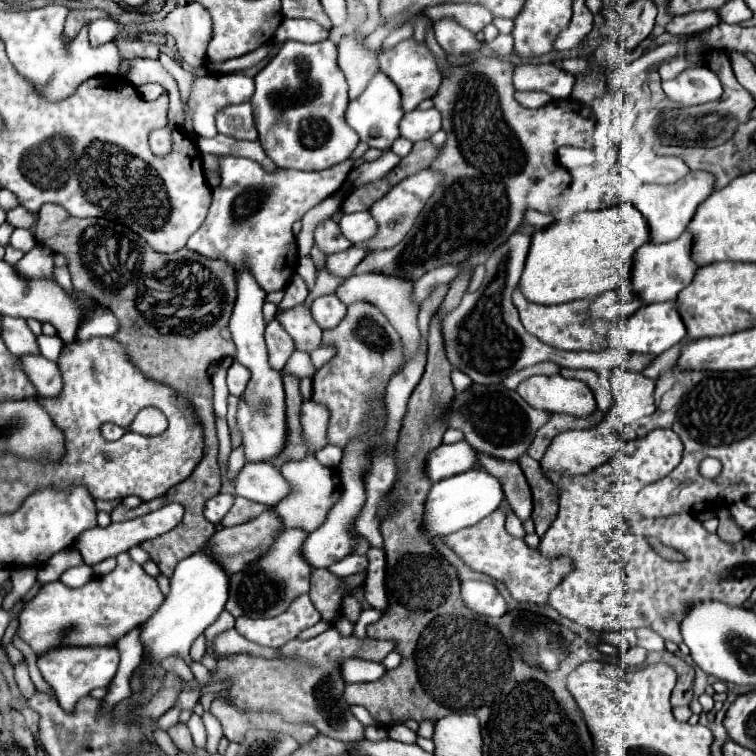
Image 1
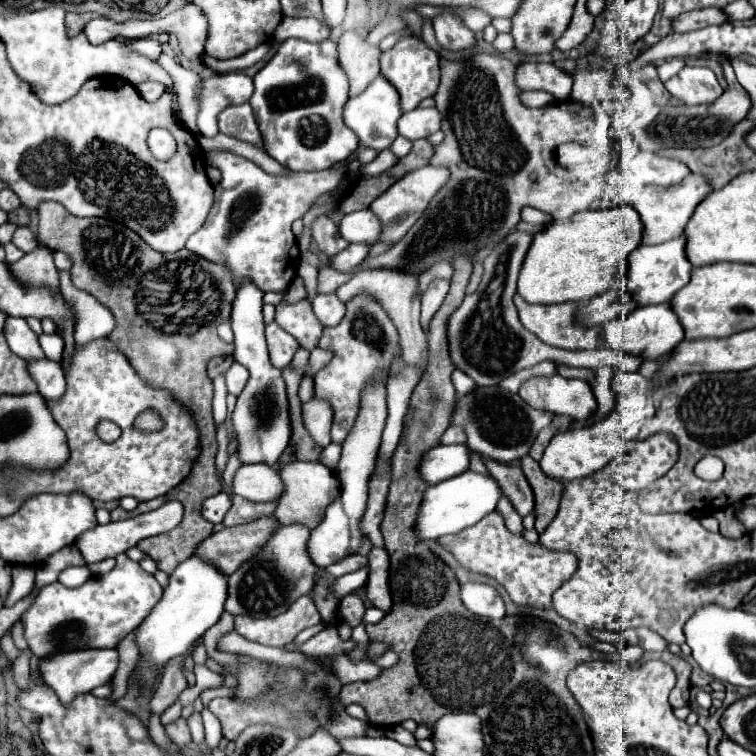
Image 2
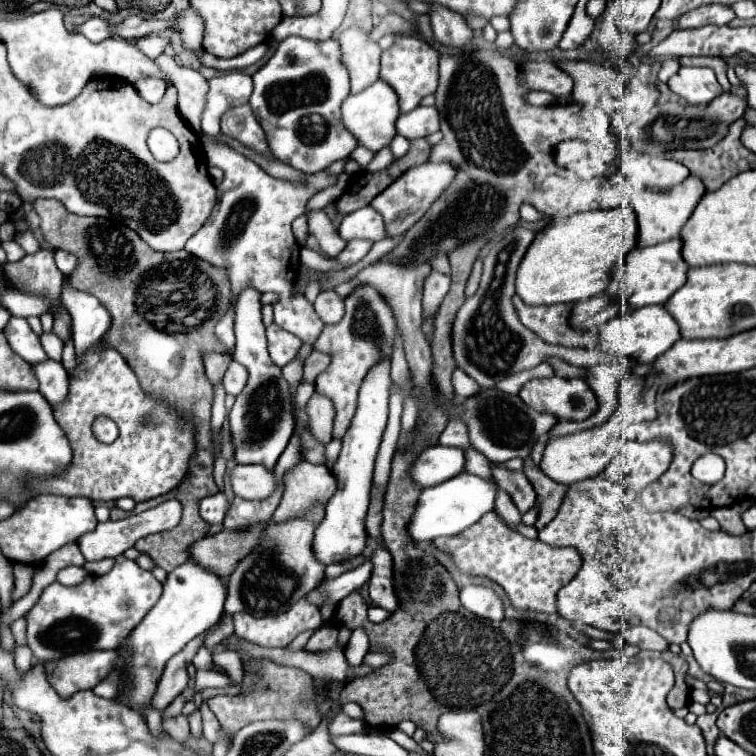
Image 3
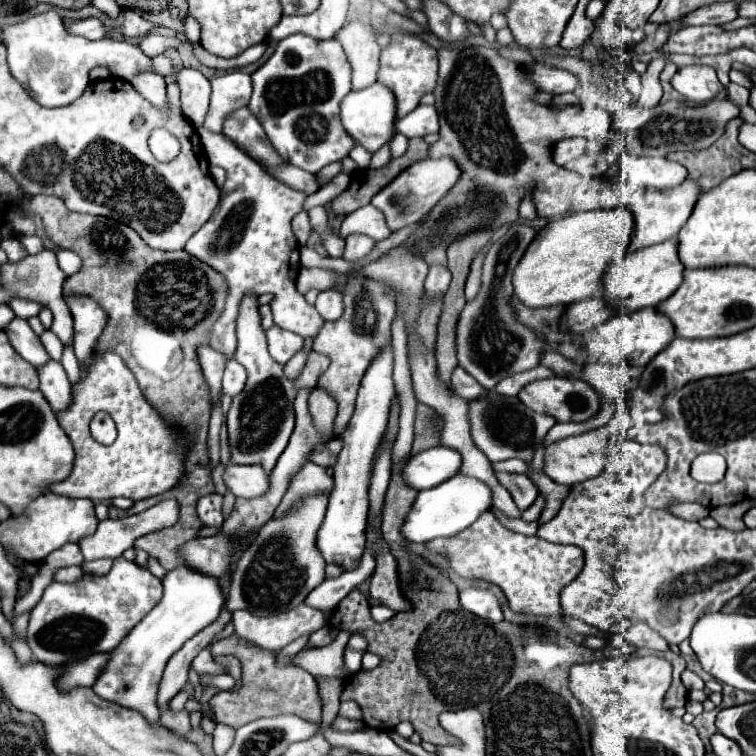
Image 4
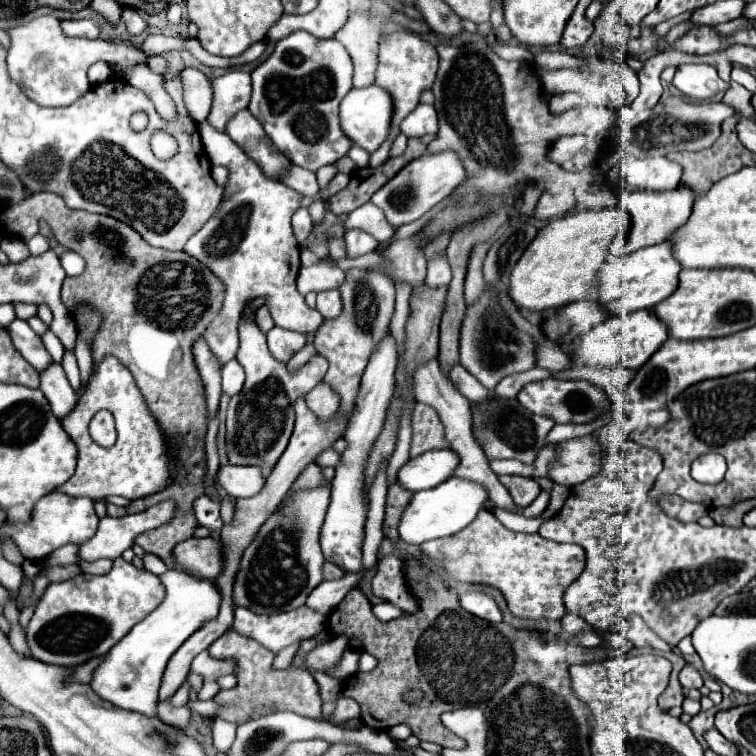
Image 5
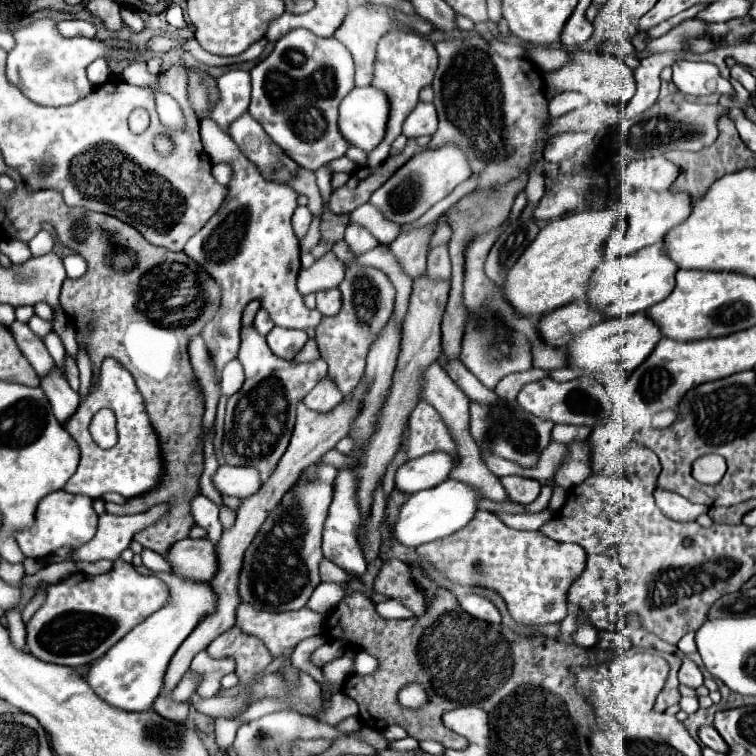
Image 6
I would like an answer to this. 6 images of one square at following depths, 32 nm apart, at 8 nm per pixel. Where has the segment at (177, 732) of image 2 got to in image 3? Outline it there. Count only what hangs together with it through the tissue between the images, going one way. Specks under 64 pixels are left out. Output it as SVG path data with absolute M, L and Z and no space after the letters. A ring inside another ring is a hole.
M176 716L176 718L172 718L172 720L164 720L162 722L162 726L164 726L164 732L166 734L170 734L170 736L174 736L178 742L186 742L188 738L190 738L190 728L188 728L188 718L186 716Z

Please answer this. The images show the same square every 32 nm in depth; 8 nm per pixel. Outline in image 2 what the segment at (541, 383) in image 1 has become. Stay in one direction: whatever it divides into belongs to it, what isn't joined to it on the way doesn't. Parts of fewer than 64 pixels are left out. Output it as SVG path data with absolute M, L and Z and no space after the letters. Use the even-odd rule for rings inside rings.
M558 374L550 378L536 376L526 380L520 386L518 394L526 404L536 410L566 414L574 420L588 420L596 412L596 404L578 404L596 402L590 384L584 380L568 380Z

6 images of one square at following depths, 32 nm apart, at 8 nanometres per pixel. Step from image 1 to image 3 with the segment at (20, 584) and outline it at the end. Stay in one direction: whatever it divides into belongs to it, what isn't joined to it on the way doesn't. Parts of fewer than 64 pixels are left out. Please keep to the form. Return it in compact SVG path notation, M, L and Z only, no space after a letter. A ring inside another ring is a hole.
M14 564L14 592L12 592L12 602L22 598L28 588L32 586L32 576L34 576L34 570L30 566L24 566L24 564Z

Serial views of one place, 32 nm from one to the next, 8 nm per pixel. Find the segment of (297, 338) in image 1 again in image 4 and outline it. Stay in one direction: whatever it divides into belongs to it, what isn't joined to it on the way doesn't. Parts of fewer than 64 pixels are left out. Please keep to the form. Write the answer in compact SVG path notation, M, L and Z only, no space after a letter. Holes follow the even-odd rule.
M206 128L198 130L204 154L208 158L210 164L218 164L220 168L226 170L226 182L220 186L220 202L214 210L214 214L210 216L210 220L186 242L186 248L192 256L204 260L208 266L216 268L218 272L224 274L224 278L228 280L228 300L226 300L226 310L224 314L216 320L216 324L212 326L212 348L218 350L220 354L232 358L234 350L236 350L236 312L238 312L238 304L242 300L242 296L246 292L254 292L254 294L274 294L274 300L270 302L272 310L274 310L274 324L290 330L302 338L316 338L324 320L320 320L320 314L316 312L314 306L310 306L302 294L298 294L296 290L296 276L300 272L300 246L292 234L290 222L292 218L304 210L304 200L308 198L306 192L294 190L288 184L272 178L268 172L264 172L264 168L252 160L248 154L244 154L242 150L238 150L230 138L224 138L224 134L214 134L208 132Z

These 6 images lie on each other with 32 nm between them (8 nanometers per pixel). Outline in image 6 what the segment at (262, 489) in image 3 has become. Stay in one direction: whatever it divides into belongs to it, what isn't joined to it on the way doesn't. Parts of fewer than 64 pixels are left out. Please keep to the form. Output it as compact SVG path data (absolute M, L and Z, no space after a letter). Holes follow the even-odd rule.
M220 466L214 476L214 486L218 492L236 498L248 498L256 494L262 486L260 472L256 468L242 466Z

